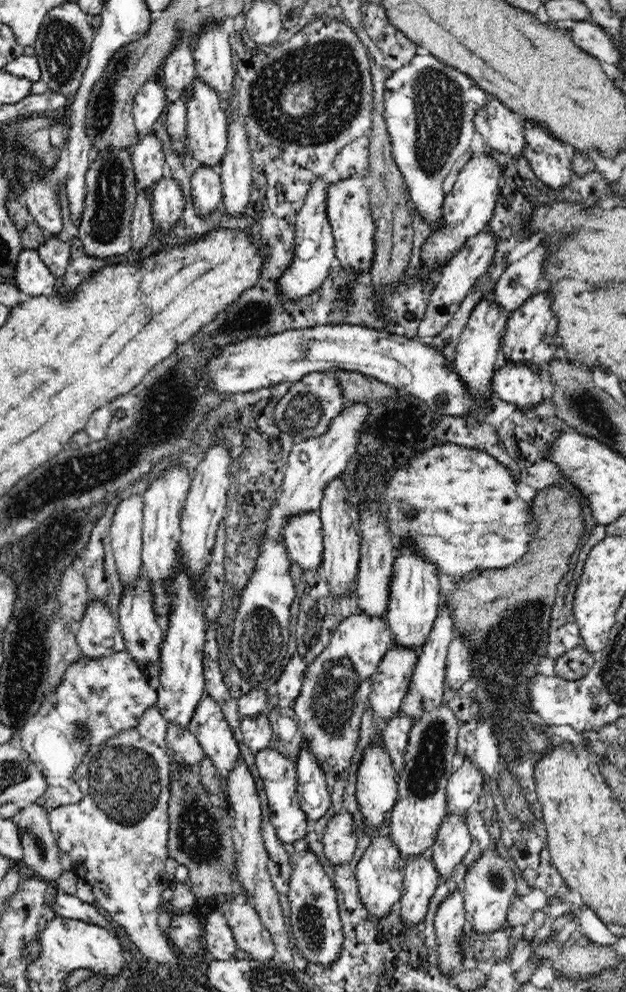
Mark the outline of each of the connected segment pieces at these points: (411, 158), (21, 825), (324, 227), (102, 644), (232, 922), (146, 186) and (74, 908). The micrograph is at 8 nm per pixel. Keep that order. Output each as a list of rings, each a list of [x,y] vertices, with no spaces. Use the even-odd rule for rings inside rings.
[[[414,56],[385,81],[384,119],[391,140],[392,156],[407,185],[415,210],[433,228],[442,226],[442,184],[456,160],[470,151],[476,132],[474,116],[486,106],[487,93],[460,70],[436,57]]]
[[[30,803],[22,807],[15,817],[21,845],[23,848],[23,860],[30,866],[39,878],[47,881],[55,881],[62,873],[60,867],[60,847],[56,843],[56,837],[52,834],[52,827],[49,823],[49,810],[44,808],[42,803]]]
[[[316,178],[310,184],[302,208],[298,210],[295,218],[294,258],[283,270],[277,282],[277,290],[283,296],[283,300],[294,302],[316,292],[336,262],[334,235],[326,210],[326,193],[330,183],[323,178]]]
[[[88,601],[82,620],[75,630],[82,656],[93,659],[124,651],[124,637],[118,624],[106,601]]]
[[[236,897],[224,902],[220,909],[239,949],[246,952],[246,959],[260,962],[274,959],[273,939],[250,903]]]
[[[146,133],[137,138],[130,151],[136,173],[136,192],[148,193],[150,197],[154,185],[165,176],[162,141],[156,133]]]
[[[58,890],[55,892],[49,905],[51,906],[51,909],[60,916],[72,919],[82,919],[83,922],[88,922],[95,926],[102,926],[115,934],[114,928],[112,928],[107,920],[98,912],[95,903],[84,902],[83,900],[76,898],[75,895],[68,895]]]

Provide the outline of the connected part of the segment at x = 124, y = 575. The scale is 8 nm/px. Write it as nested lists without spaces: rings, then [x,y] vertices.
[[[130,496],[120,502],[110,526],[111,545],[124,586],[136,584],[143,570],[143,497]]]

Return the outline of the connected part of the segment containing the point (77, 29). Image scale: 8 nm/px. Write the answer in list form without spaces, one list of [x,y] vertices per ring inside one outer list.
[[[74,1],[58,5],[46,14],[45,20],[40,24],[39,34],[33,47],[41,70],[41,81],[49,87],[49,90],[64,96],[74,95],[77,92],[89,63],[96,34],[96,29],[92,27],[92,20],[93,16],[82,11]]]

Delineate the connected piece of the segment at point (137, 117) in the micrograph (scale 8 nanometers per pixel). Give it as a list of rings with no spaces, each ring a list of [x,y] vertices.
[[[146,81],[146,84],[138,88],[132,106],[133,120],[139,133],[144,133],[152,125],[156,125],[158,118],[161,118],[167,108],[165,98],[161,82]]]

